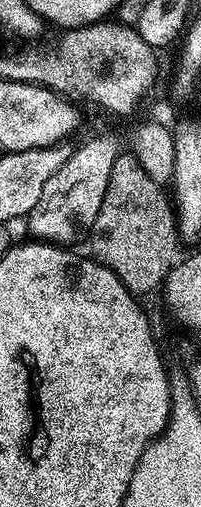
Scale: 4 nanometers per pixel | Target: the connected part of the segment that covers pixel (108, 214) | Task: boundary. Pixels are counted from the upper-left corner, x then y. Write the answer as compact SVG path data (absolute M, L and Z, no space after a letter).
M132 155L118 157L113 168L107 195L103 197L103 207L99 207L99 215L91 230L97 236L96 260L106 265L111 272L134 295L149 293L152 289L160 290L168 279L168 275L183 260L181 244L183 238L179 232L179 217L175 212L174 202L164 193L162 182L151 179L137 158Z

